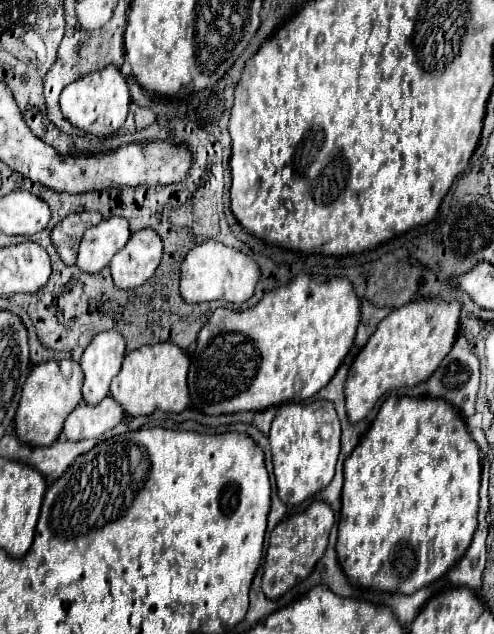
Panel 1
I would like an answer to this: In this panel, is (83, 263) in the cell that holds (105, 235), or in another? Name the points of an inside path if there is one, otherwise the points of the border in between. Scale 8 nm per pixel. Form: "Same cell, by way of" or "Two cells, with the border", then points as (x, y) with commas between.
Same cell, by way of (91, 260)

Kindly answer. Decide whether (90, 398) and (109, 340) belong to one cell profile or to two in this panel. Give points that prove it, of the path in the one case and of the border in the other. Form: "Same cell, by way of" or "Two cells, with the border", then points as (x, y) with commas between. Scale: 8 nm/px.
Same cell, by way of (93, 396), (95, 385)

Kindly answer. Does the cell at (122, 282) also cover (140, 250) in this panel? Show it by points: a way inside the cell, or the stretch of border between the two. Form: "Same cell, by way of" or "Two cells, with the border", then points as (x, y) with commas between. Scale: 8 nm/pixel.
Same cell, by way of (138, 279)

